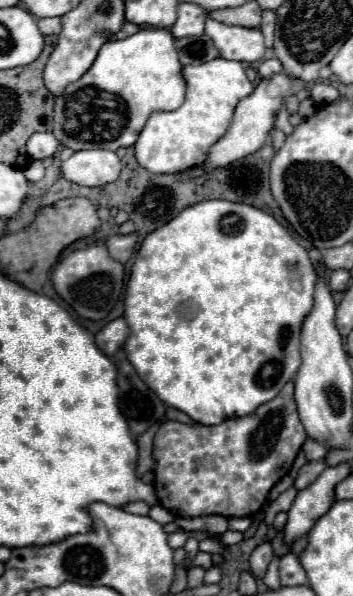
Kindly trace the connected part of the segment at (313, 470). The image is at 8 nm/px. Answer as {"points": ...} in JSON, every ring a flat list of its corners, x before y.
{"points":[[315,460,315,462,307,462,307,466,303,466,301,470,299,470,299,476,297,476,297,482,295,482,295,486,297,486,297,490,303,490,307,484,311,484,323,470,327,468,327,464,325,464,325,460]]}

